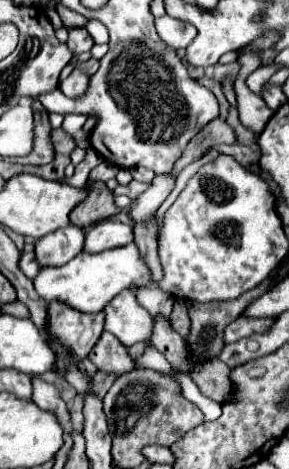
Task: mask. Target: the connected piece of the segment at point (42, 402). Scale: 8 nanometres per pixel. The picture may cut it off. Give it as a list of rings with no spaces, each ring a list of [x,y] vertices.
[[[33,376],[33,402],[35,402],[39,408],[43,408],[43,410],[55,412],[55,414],[59,416],[59,422],[63,424],[65,432],[67,432],[67,434],[71,432],[69,412],[67,412],[67,408],[65,408],[65,402],[63,402],[59,390],[57,390],[53,384],[49,384],[49,382],[45,382],[45,380]]]

